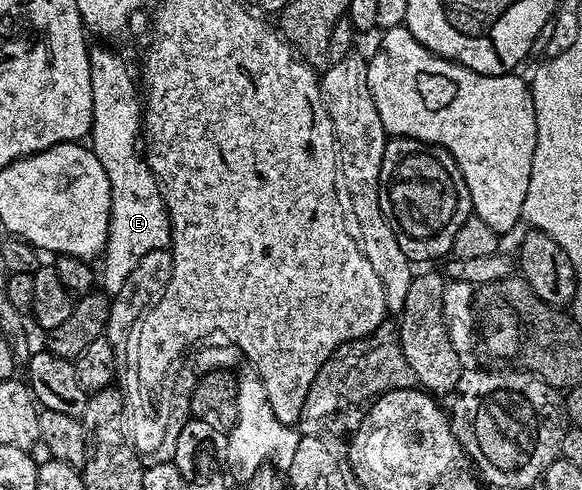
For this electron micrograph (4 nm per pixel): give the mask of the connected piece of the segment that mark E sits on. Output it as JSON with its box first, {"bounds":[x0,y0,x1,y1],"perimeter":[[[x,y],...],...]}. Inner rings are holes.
{"bounds":[90,96,173,297],"perimeter":[[[127,96],[110,105],[102,102],[93,102],[92,105],[92,131],[90,134],[90,148],[97,155],[106,171],[107,179],[111,185],[111,223],[108,226],[108,239],[105,251],[102,255],[102,285],[103,292],[110,297],[116,295],[122,289],[126,276],[134,271],[134,267],[141,261],[143,255],[150,251],[169,248],[173,237],[172,220],[166,210],[164,198],[160,190],[160,184],[153,175],[147,160],[136,149],[136,133],[139,134],[141,126],[142,110],[139,100],[130,99]]]}

